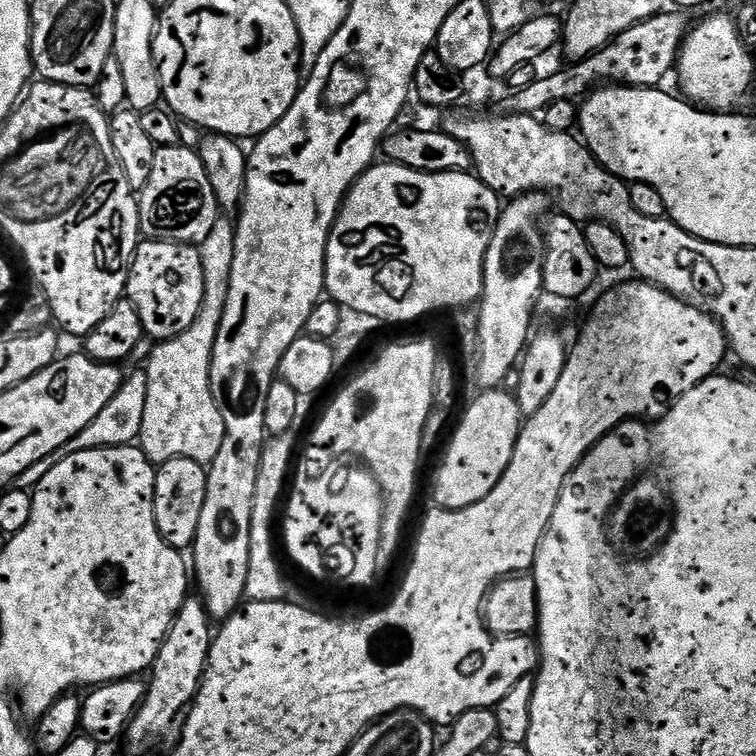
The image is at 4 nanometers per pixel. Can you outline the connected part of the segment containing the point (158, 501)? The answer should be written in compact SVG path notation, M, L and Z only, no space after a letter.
M191 455L175 456L156 469L154 482L154 518L158 534L177 550L191 549L198 534L198 521L202 519L202 506L206 506L208 468L192 460Z

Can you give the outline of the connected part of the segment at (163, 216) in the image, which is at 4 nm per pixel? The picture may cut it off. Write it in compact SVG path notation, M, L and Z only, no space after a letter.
M157 147L154 154L154 171L150 174L150 182L146 182L143 192L139 193L140 235L150 240L169 240L179 244L199 246L206 238L210 238L210 230L222 218L222 209L214 194L214 186L210 186L210 178L206 178L206 166L202 166L202 158L195 148Z

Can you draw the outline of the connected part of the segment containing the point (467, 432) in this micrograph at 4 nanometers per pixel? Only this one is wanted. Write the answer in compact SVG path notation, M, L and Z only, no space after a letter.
M484 390L479 394L481 396L465 410L448 449L447 444L443 449L444 461L436 472L436 485L432 488L433 494L436 495L435 503L441 508L465 508L474 506L474 502L482 502L482 498L486 498L486 494L490 494L490 490L498 486L502 474L506 474L506 466L510 466L510 458L514 458L514 446L518 442L522 427L519 402L513 393L503 390Z

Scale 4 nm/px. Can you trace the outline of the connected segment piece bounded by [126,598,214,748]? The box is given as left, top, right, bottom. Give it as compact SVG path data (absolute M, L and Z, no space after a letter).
M203 599L185 600L174 618L168 637L164 640L160 656L156 659L154 671L151 673L152 681L147 681L144 701L140 703L140 709L127 730L126 740L134 747L148 748L152 744L151 736L166 735L171 730L172 723L176 719L177 723L185 709L196 699L200 683L204 680L204 671L208 668L213 635L214 624Z

